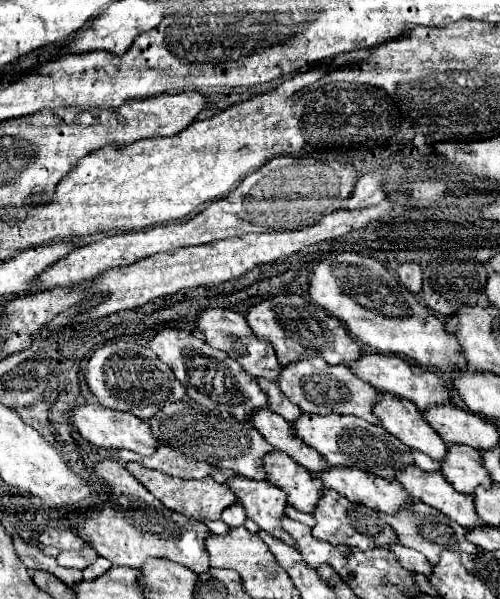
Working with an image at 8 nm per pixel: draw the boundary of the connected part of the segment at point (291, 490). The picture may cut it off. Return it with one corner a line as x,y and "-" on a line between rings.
271,452
263,460
267,480
287,492
289,504
301,512
313,512
321,494
321,480
307,468
299,466
285,452

